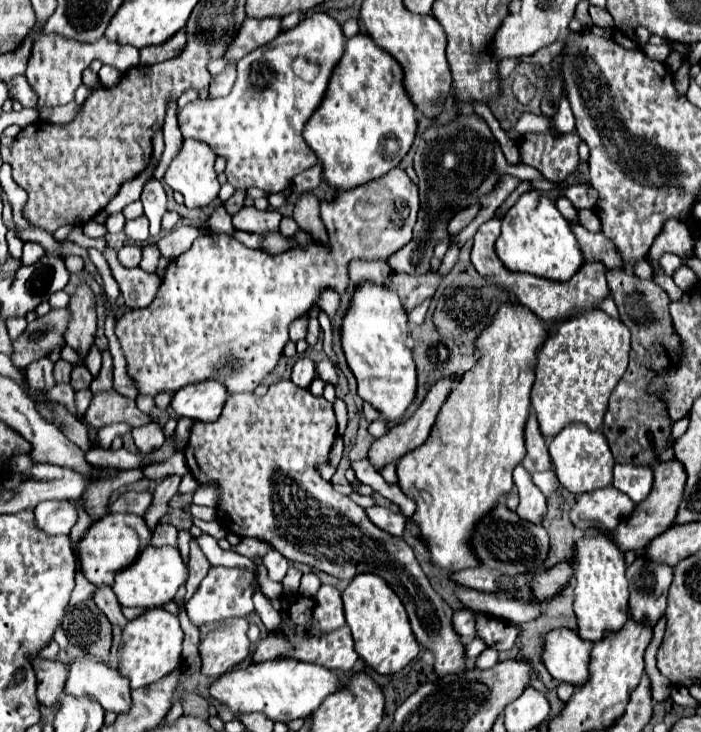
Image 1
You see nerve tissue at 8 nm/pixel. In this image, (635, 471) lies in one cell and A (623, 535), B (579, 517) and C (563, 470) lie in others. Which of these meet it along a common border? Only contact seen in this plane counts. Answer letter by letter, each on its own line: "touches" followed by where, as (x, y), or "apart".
A: touches (650, 489)
B: touches (624, 494)
C: touches (613, 474)

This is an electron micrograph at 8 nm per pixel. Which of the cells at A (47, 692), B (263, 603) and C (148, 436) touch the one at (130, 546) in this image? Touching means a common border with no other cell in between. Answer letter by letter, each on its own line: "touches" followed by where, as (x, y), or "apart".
A: apart
B: apart
C: apart

